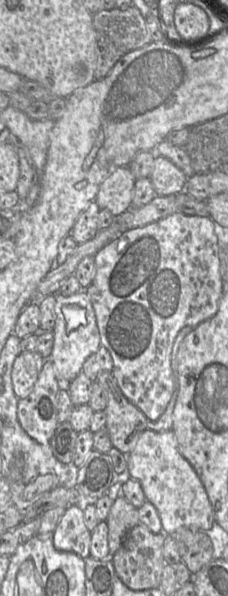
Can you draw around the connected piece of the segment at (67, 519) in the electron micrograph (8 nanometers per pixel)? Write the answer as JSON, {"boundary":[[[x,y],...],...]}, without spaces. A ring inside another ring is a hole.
{"boundary":[[[83,504],[65,509],[52,536],[57,551],[73,552],[83,559],[90,557],[91,532],[84,523]]]}

